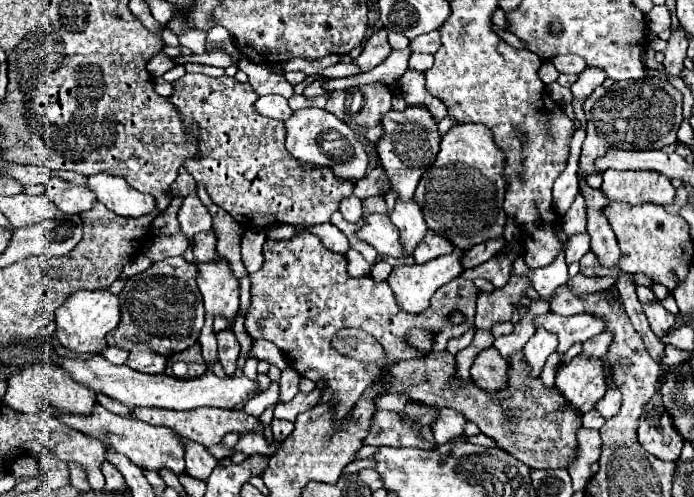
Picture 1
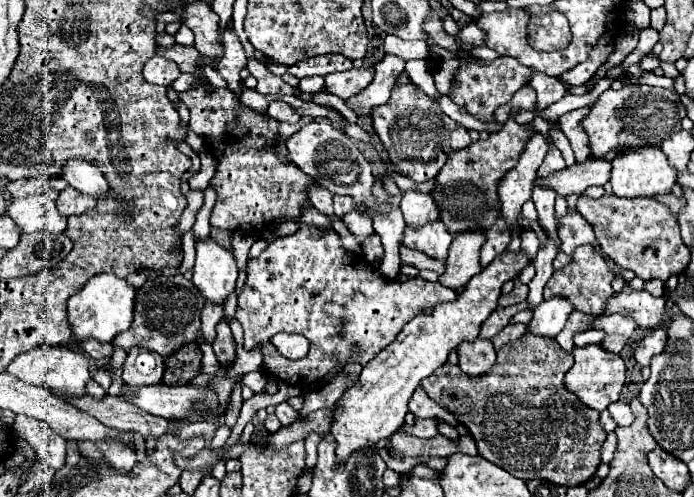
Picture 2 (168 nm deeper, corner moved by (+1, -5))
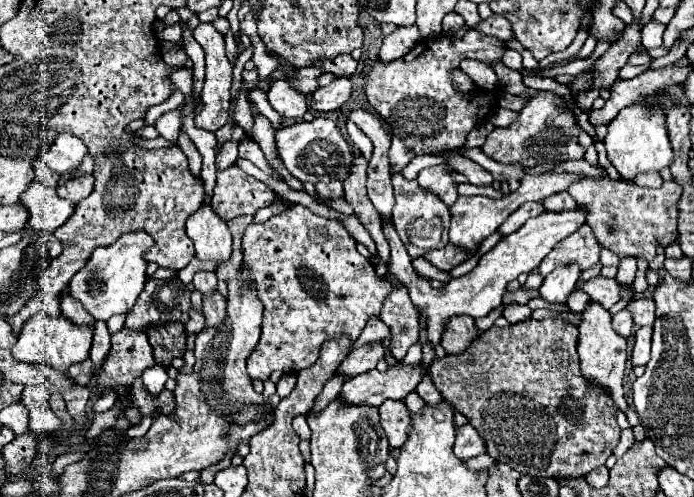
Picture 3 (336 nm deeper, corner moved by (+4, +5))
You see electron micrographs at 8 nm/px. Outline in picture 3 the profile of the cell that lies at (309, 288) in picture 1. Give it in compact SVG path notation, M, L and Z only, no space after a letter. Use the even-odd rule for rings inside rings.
M292 205L290 209L286 209L284 213L276 215L276 217L270 217L268 221L264 223L252 223L248 225L244 237L242 237L242 249L244 249L244 265L248 265L242 273L242 279L244 281L254 281L256 283L256 289L258 289L258 297L260 301L264 303L264 321L262 321L262 335L260 335L260 341L256 345L256 349L252 351L252 355L248 357L248 375L252 379L260 379L260 381L266 381L270 377L272 371L284 371L286 375L296 375L300 373L302 369L308 369L310 365L316 363L318 359L318 353L320 353L320 347L326 339L332 339L332 337L338 337L338 335L348 335L352 341L356 341L364 329L364 325L368 323L370 317L374 315L380 315L380 309L382 309L382 303L384 299L388 297L388 293L392 291L392 285L384 279L384 277L378 277L376 275L376 269L374 265L362 257L358 251L356 251L356 241L350 237L350 233L346 231L344 223L340 219L326 219L326 217L320 217L316 213L312 213L308 207L304 205Z

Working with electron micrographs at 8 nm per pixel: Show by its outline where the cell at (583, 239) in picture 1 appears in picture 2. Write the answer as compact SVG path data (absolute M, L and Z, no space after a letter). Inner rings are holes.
M569 211L559 223L557 223L559 239L561 239L561 251L573 253L577 247L595 243L595 231L591 223L587 223L579 213Z

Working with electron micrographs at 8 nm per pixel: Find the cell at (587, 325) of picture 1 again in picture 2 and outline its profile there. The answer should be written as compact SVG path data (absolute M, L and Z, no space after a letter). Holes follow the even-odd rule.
M599 315L589 323L589 327L605 331L605 335L619 333L619 335L627 335L627 337L631 337L637 329L635 321L629 317L623 317L623 315Z

